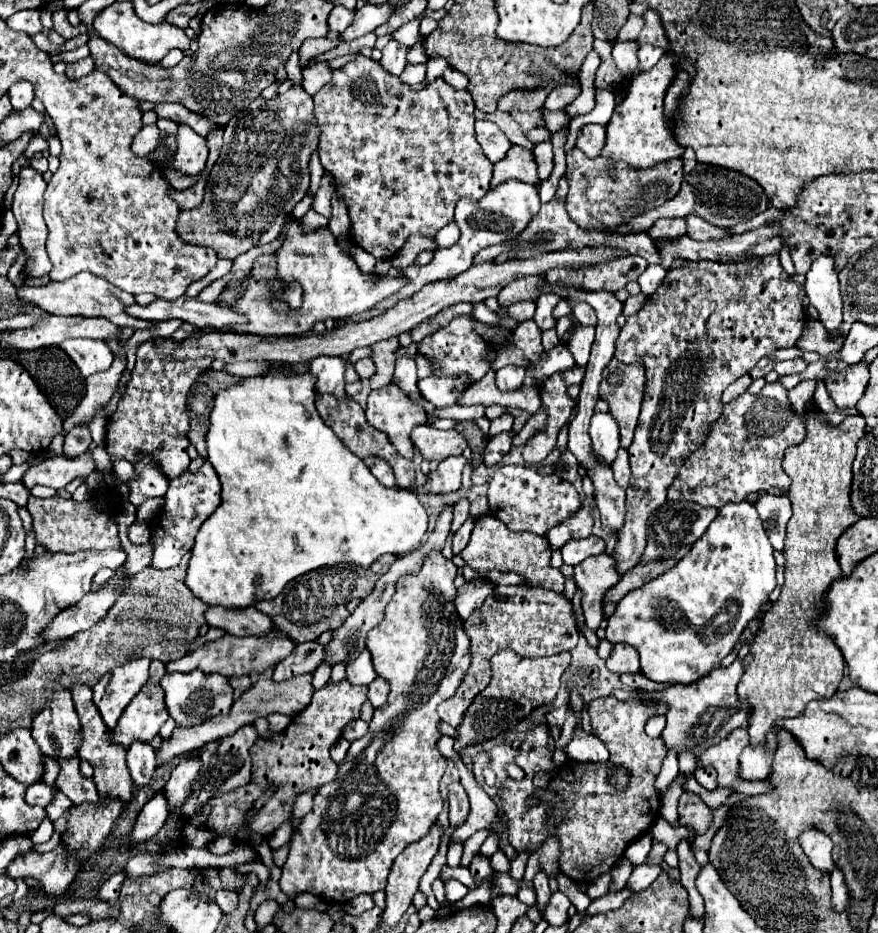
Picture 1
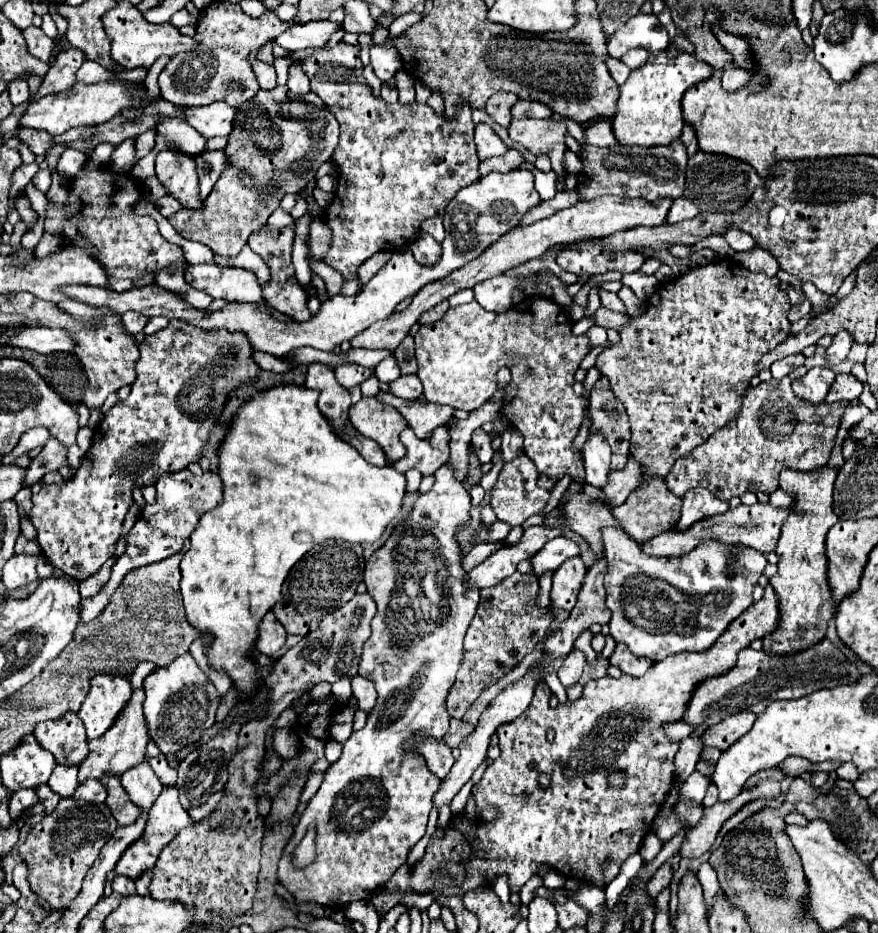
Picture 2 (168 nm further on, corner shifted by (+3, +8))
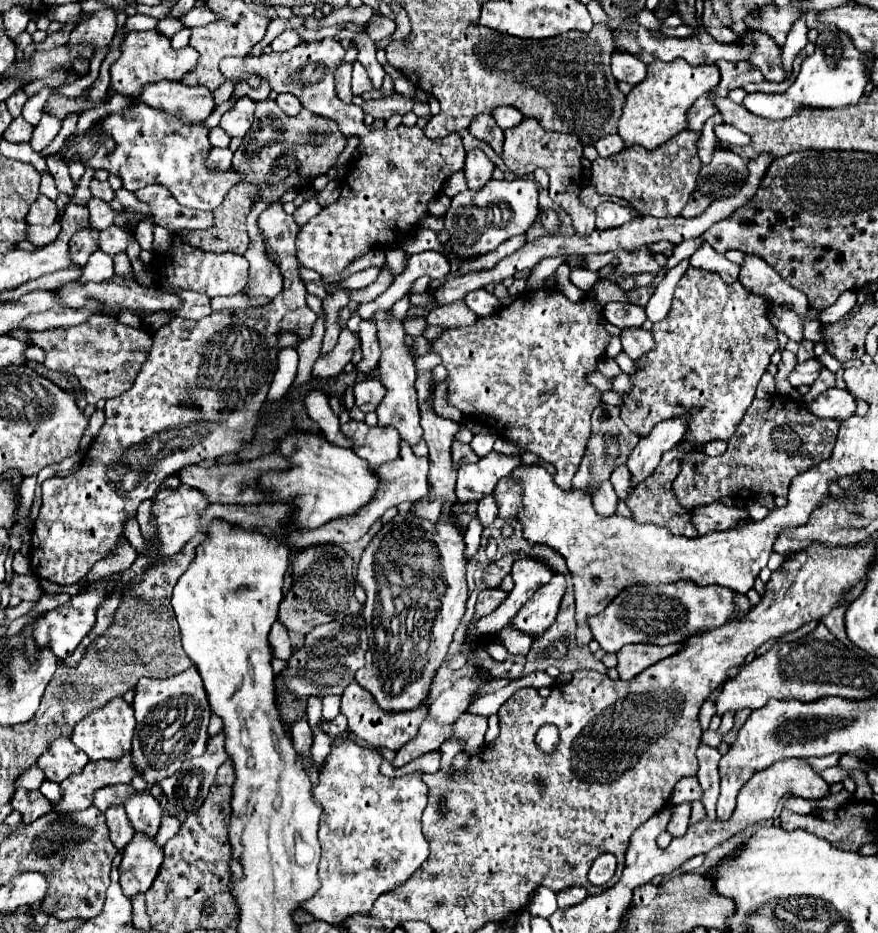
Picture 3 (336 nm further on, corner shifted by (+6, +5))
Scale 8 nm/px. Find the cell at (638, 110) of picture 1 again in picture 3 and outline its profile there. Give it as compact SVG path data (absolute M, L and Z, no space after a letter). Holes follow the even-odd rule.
M681 59L671 63L655 61L647 69L645 81L633 87L623 105L623 115L619 119L619 135L627 147L641 145L645 149L655 149L665 143L669 137L681 133L687 125L687 111L695 103L695 99L703 93L713 91L721 81L717 65L701 65L693 67Z

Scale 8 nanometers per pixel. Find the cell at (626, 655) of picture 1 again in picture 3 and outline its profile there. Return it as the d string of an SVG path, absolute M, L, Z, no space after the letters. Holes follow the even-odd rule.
M683 643L681 645L665 645L665 647L657 647L657 645L625 645L617 653L619 677L623 681L629 681L635 675L639 675L643 669L651 667L653 663L657 663L657 661L661 661L665 657L671 657L673 653L677 653L681 649L683 649Z

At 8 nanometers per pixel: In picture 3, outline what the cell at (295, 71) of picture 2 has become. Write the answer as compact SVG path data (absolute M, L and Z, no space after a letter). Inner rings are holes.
M281 93L281 95L277 95L275 103L277 103L277 105L281 107L281 111L283 111L285 115L289 115L289 117L295 117L295 115L301 111L299 99L293 97L291 93Z

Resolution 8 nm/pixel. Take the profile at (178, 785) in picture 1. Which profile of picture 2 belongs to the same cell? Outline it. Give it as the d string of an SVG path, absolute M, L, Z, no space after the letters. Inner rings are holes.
M164 786L160 798L154 802L152 810L148 812L148 824L146 824L146 830L144 830L144 836L140 840L136 840L120 858L120 862L116 864L114 872L116 874L122 874L122 876L128 876L128 878L138 878L142 872L146 870L152 870L160 852L164 850L164 846L168 842L172 842L172 838L176 838L176 834L188 826L194 826L196 822L190 818L190 814L180 806L180 800L178 800L178 790L176 786Z

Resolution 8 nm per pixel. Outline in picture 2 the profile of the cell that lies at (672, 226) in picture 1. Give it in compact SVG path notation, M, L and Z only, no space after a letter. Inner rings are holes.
M679 197L673 201L672 206L667 214L666 222L669 224L678 223L684 220L690 220L698 216L699 210L694 206L692 200Z

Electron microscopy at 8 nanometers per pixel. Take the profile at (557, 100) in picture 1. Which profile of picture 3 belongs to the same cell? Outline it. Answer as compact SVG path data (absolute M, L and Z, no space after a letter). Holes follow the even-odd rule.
M497 107L497 109L493 109L491 115L493 115L495 123L497 123L501 129L511 129L511 127L517 125L517 121L523 119L521 111L517 111L517 109L513 109L513 107Z

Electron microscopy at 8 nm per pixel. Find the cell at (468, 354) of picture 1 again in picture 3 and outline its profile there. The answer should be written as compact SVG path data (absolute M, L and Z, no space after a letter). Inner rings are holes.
M597 279L591 287L591 291L595 293L595 301L591 301L589 297L573 303L569 301L561 291L553 289L553 287L543 287L543 289L533 289L533 291L525 291L525 293L531 293L531 295L519 295L509 307L501 307L495 315L491 317L483 317L479 319L475 325L469 325L469 327L459 327L459 329L447 329L437 341L431 343L431 349L433 353L437 353L441 359L443 359L443 365L447 367L449 371L449 389L447 389L447 401L451 405L455 405L463 415L467 417L475 417L479 419L481 423L485 423L487 427L493 427L497 431L499 437L503 439L509 439L513 441L523 453L531 451L535 455L539 455L543 461L555 465L557 469L557 475L553 477L557 485L561 485L563 491L569 491L571 489L571 479L573 475L577 473L579 469L579 463L583 459L583 453L585 453L585 445L587 445L587 439L589 439L589 433L591 433L591 413L593 409L601 403L601 391L597 391L591 383L587 383L587 375L595 371L595 363L599 363L603 357L605 357L605 349L609 345L609 339L611 335L607 333L607 329L603 327L607 321L603 317L603 307L611 301L617 301L617 303L629 303L629 297L623 293L623 289L619 289L615 283L607 281L607 279Z

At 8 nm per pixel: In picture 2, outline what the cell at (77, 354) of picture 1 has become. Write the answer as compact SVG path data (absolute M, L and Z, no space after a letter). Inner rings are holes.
M26 328L24 332L16 334L10 340L12 346L28 348L40 354L50 354L50 352L72 352L76 348L76 340L72 334L60 328Z

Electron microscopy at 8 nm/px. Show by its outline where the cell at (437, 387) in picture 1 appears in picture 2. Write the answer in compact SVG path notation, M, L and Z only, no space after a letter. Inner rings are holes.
M416 374L400 376L398 380L394 380L390 384L390 392L394 396L406 398L406 400L414 400L414 398L422 398L424 396L424 388L420 386L420 378L416 378Z

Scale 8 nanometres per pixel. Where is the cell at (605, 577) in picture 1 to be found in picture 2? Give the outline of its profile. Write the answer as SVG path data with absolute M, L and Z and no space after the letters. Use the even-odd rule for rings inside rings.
M576 556L576 558L568 558L568 562L564 562L560 566L560 570L556 570L556 572L558 572L558 576L554 574L554 580L552 580L550 606L572 610L576 596L584 584L588 568L584 566L584 560L580 556Z

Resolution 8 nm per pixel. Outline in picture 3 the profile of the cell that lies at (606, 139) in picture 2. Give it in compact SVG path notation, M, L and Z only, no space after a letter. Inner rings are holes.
M607 135L595 143L595 149L599 151L601 157L611 157L613 153L619 153L621 149L625 149L625 143L621 141L619 135Z

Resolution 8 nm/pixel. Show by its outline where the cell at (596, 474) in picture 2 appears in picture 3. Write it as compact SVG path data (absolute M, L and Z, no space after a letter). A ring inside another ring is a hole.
M603 481L601 485L597 485L597 489L593 489L593 507L597 509L597 513L601 513L603 517L611 517L617 511L617 493L613 491L613 485L609 481Z

